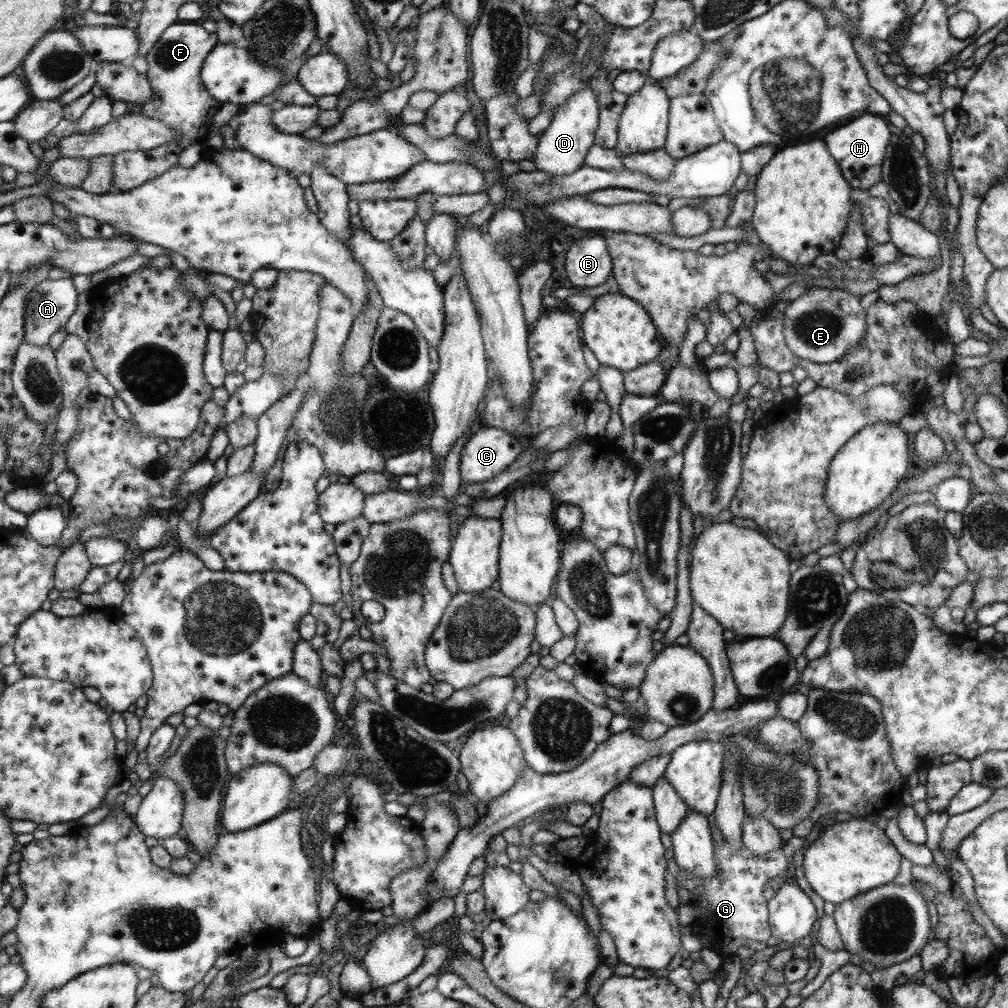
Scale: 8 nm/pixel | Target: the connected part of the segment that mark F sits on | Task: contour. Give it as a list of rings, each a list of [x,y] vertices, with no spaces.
[[[176,22],[155,42],[151,52],[146,54],[146,75],[154,93],[142,105],[140,112],[170,126],[177,136],[177,144],[183,149],[207,138],[214,115],[222,105],[206,90],[201,79],[205,59],[218,42],[217,33],[206,31],[199,22]]]

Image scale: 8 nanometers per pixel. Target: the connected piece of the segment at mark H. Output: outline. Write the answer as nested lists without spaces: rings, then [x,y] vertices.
[[[867,114],[849,122],[846,126],[838,127],[838,130],[830,132],[824,140],[828,142],[828,150],[836,154],[836,160],[840,162],[840,166],[844,166],[844,178],[852,182],[852,188],[862,191],[868,190],[883,179],[883,162],[886,160],[892,135],[886,120],[882,120],[882,116],[876,118]]]

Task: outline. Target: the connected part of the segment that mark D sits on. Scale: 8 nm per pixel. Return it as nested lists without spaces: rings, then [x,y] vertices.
[[[590,84],[581,88],[553,114],[550,126],[539,137],[539,146],[532,158],[537,170],[546,174],[572,174],[584,167],[588,151],[595,145],[599,128],[598,91]]]

